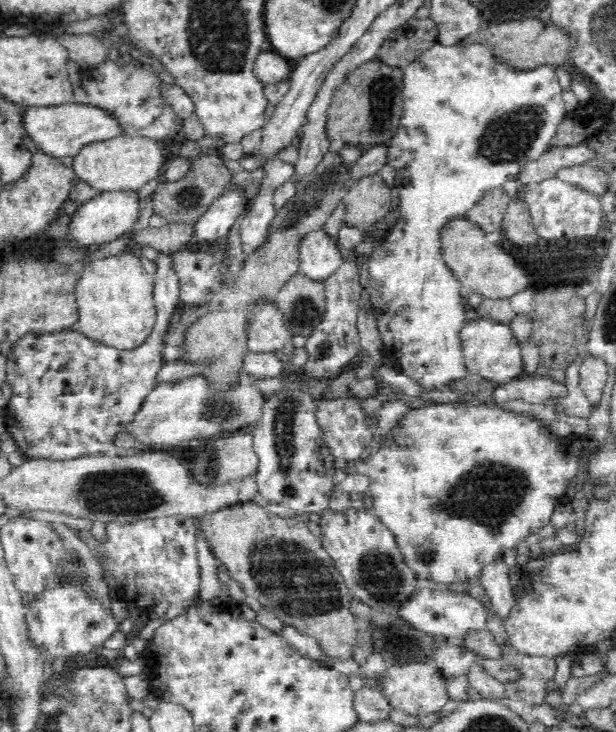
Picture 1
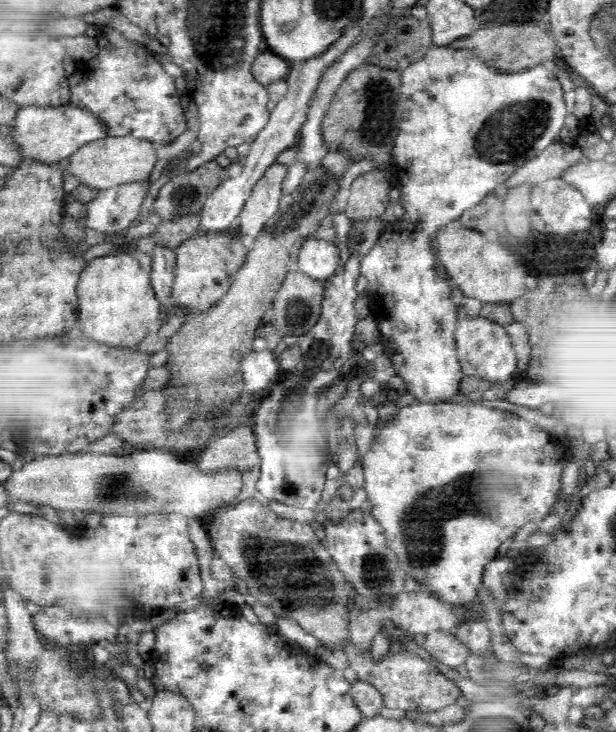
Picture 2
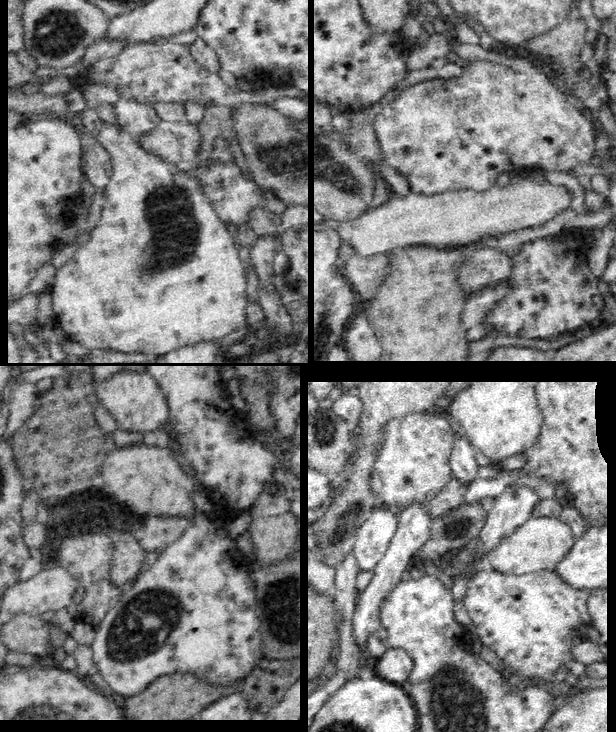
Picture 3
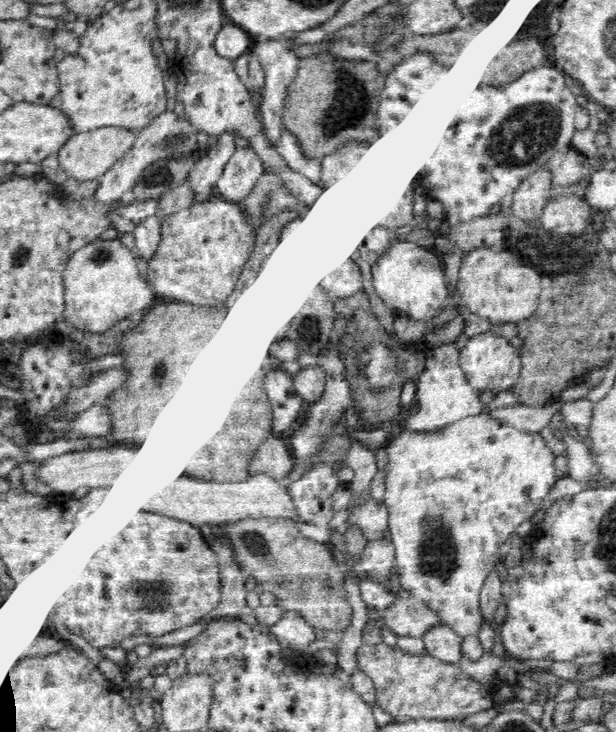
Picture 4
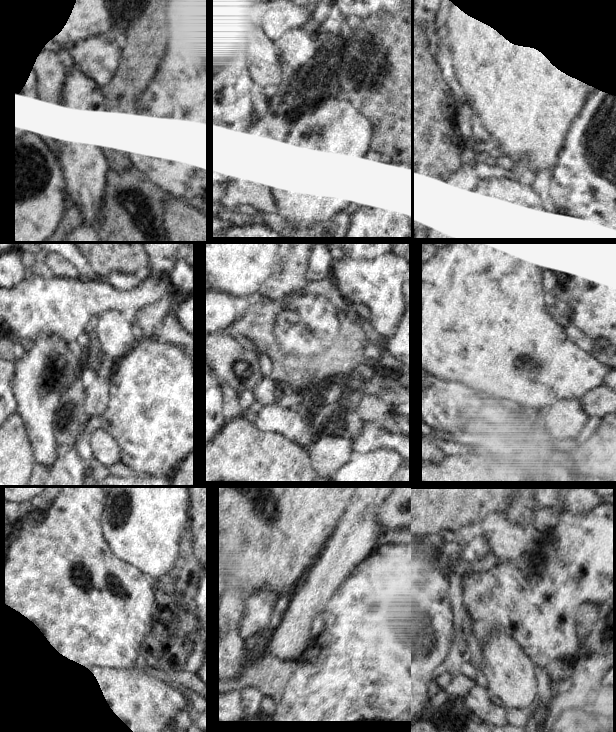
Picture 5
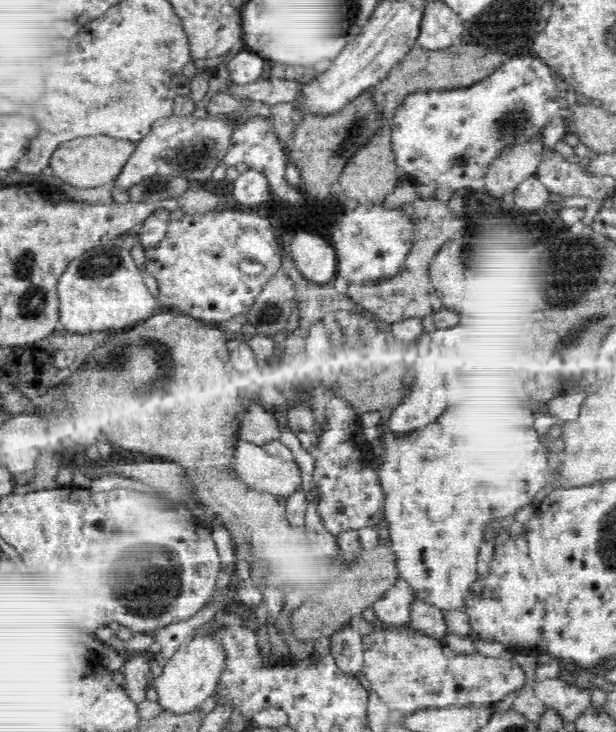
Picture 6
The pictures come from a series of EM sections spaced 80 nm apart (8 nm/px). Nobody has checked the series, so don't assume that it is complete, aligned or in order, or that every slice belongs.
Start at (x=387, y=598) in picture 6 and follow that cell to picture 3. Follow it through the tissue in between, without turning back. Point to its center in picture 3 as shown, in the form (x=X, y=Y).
(x=177, y=142)

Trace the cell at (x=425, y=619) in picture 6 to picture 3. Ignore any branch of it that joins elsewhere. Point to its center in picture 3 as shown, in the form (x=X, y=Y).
(x=137, y=119)

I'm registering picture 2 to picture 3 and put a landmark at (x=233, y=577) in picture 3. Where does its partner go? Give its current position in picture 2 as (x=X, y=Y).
(x=415, y=159)

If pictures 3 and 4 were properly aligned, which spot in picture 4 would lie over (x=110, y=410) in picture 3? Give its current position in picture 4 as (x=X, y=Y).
(x=517, y=356)

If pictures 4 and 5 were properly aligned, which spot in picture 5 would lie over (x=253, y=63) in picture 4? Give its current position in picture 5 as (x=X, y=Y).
(x=40, y=258)

